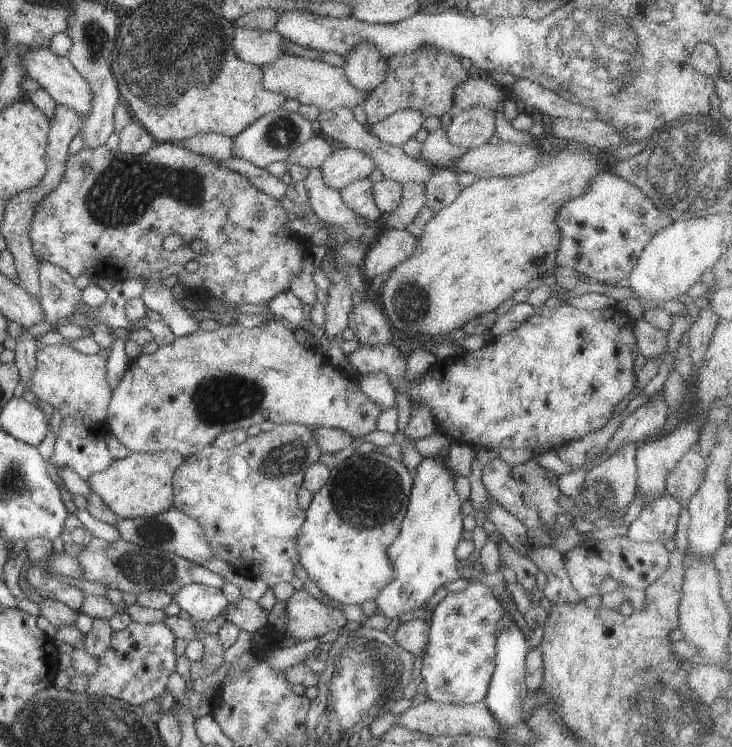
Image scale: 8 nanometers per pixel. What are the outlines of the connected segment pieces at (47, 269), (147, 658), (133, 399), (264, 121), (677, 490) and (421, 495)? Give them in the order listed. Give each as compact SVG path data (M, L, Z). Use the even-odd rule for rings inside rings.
M40 262L38 284L44 320L52 325L59 318L69 317L82 298L82 290L76 286L75 278L50 262Z
M130 621L123 630L113 631L108 650L104 656L97 658L98 672L94 676L81 674L71 678L67 689L74 693L114 697L134 706L152 699L161 699L168 678L176 670L176 639L176 635L165 623L142 624Z
M276 320L264 321L262 326L253 328L244 325L230 324L216 328L213 331L198 329L192 334L176 337L172 344L159 346L154 354L141 354L136 360L131 360L125 374L120 380L120 384L112 391L112 398L108 405L107 425L110 426L111 434L118 438L122 446L130 449L131 452L146 451L156 453L166 450L176 450L183 457L196 454L202 447L212 445L216 436L222 432L236 429L248 429L253 424L261 424L264 420L271 420L274 424L300 423L312 427L332 427L339 428L352 434L355 439L364 437L374 430L377 430L377 421L382 414L383 408L377 405L372 399L368 398L360 389L358 381L354 377L345 376L340 368L334 368L325 358L321 347L305 348L299 344L294 336L294 329L285 327L282 322Z
M282 108L273 110L246 126L232 138L232 157L247 160L259 167L270 166L273 162L285 161L297 148L316 134L312 122L298 112Z
M696 448L690 449L666 476L666 494L679 500L694 496L706 476L706 459Z
M438 456L424 457L416 468L408 512L398 538L388 547L394 580L384 586L375 598L376 614L381 614L389 622L424 607L440 586L460 577L455 550L464 530L463 500L454 486L457 477L446 463L446 459Z

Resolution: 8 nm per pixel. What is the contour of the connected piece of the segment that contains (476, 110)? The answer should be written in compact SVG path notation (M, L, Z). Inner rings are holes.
M476 104L454 115L446 129L446 134L452 144L464 146L469 151L489 143L490 138L495 134L494 122L496 122L494 110Z

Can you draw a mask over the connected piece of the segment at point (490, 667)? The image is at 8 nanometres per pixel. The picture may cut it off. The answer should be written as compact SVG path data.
M474 580L465 590L448 593L434 608L419 678L426 683L426 696L433 701L467 705L486 696L496 668L498 622L504 616L492 590Z

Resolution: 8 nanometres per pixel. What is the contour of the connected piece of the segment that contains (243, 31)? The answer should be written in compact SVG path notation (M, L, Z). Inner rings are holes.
M234 26L232 48L240 60L261 67L286 55L285 44L289 42L276 30L266 32Z

